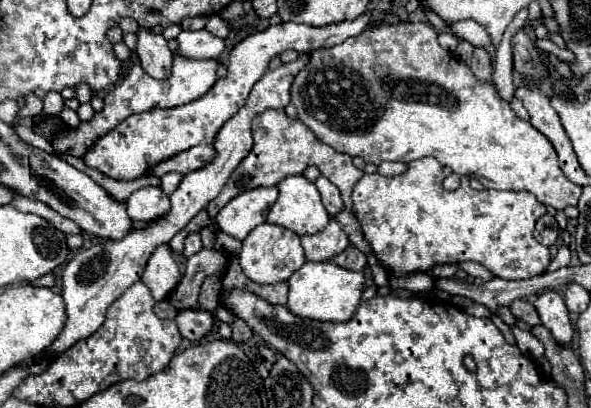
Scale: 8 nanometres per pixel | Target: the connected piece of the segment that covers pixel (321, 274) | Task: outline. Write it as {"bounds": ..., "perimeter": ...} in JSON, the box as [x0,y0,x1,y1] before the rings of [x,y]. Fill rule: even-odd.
{"bounds":[287,262,365,322],"perimeter":[[[305,262],[289,278],[287,308],[301,318],[323,322],[347,322],[355,316],[365,290],[365,272],[353,272],[333,262]]]}

